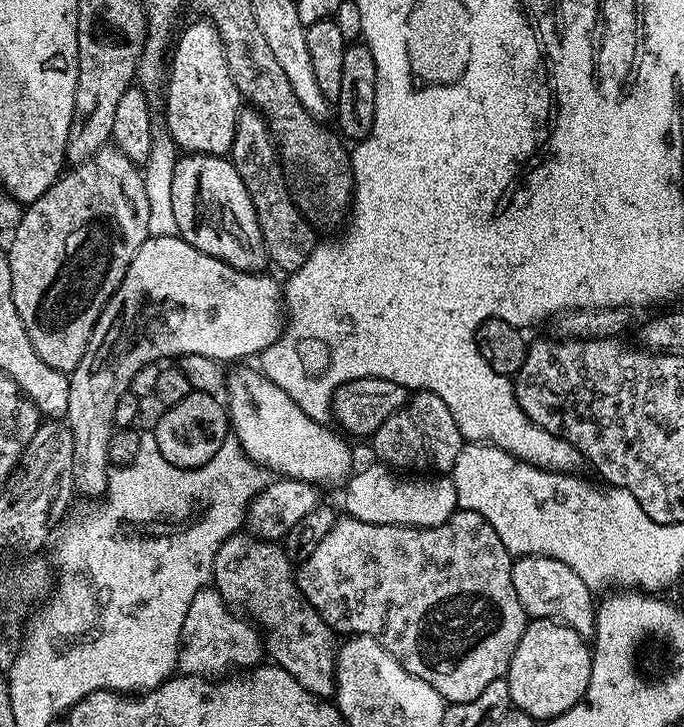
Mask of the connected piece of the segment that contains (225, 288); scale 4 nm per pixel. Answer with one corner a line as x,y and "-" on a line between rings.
179,235
149,236
146,242
142,242
138,254
134,254
134,262
130,262
126,274
118,286
118,290
102,310
102,314
94,326
94,334
86,346
86,354
82,354
82,362
78,362
78,366
68,377
70,382
70,406
66,406
66,420
72,426
80,424
80,432
78,428
78,488
81,493
84,491
88,496
100,498
108,491
108,473
110,471
108,451
110,450
110,438
114,431
112,422
114,406
118,406
118,398
122,398
122,394
130,391
134,374
138,374
138,370
142,370
142,366
153,362
168,362
171,361
168,360
171,356
179,358
186,354
206,354
206,358
214,358
221,362
229,362
228,360
240,362
245,359
243,356
253,355
252,357
255,357
261,352
268,351
268,348
276,343
277,338
282,334
282,323
280,324
282,284
279,284
274,277
266,275
261,274
259,271
244,272
242,269
236,269
234,266
228,265
226,261
218,259
218,257
211,257
210,254
204,254
201,250
195,249
194,246
184,241

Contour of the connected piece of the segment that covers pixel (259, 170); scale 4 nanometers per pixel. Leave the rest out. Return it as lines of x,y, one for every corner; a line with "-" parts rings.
251,106
240,109
230,159
242,182
246,182
246,190
254,202
258,226
268,251
268,260
280,268
285,268
285,273
297,271
308,263
313,249
317,247
317,229
296,209
296,203
292,201
292,194
288,191
288,181
284,178
284,169
280,167
280,154
272,140
272,132
268,129
268,121

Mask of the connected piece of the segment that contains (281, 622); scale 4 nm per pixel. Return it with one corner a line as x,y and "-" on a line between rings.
244,534
229,536
222,542
222,546
218,546
218,554
214,554
211,583
229,608
247,613
251,623
262,633
262,643
267,655
272,655
271,663
275,667
286,670
286,674
296,679
298,686
310,690
310,694
321,698
335,697
337,637
326,626
326,622
322,622
318,610
314,610
314,606
306,602
302,590
296,584
293,561
288,559
279,543
249,538

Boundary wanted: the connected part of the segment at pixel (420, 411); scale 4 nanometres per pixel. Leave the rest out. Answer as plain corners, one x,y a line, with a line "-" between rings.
417,392
420,393
417,396
415,393
398,414
390,414
390,418
386,418
386,422
382,422
370,437
370,444
376,451
375,459
393,470
411,470
416,474
451,473
454,462
458,462
458,454
464,448
465,438
459,433
446,400
438,398
436,392

